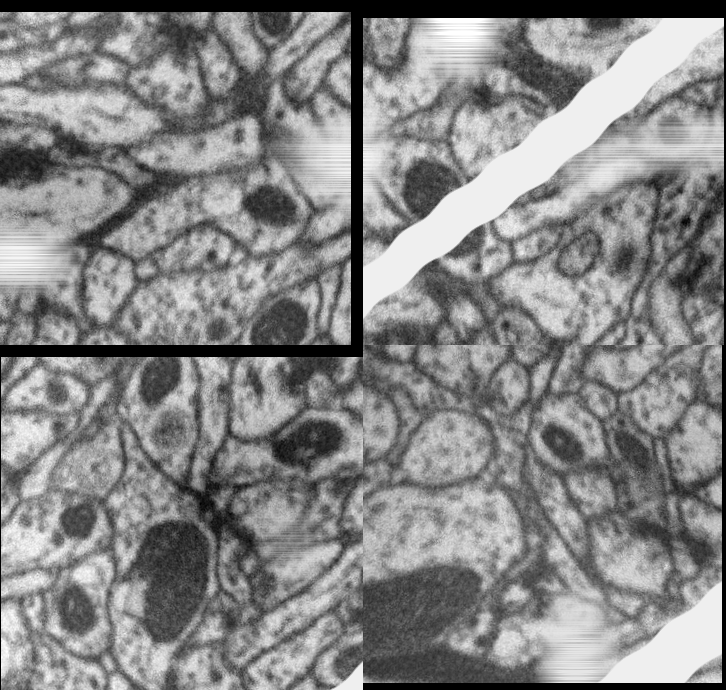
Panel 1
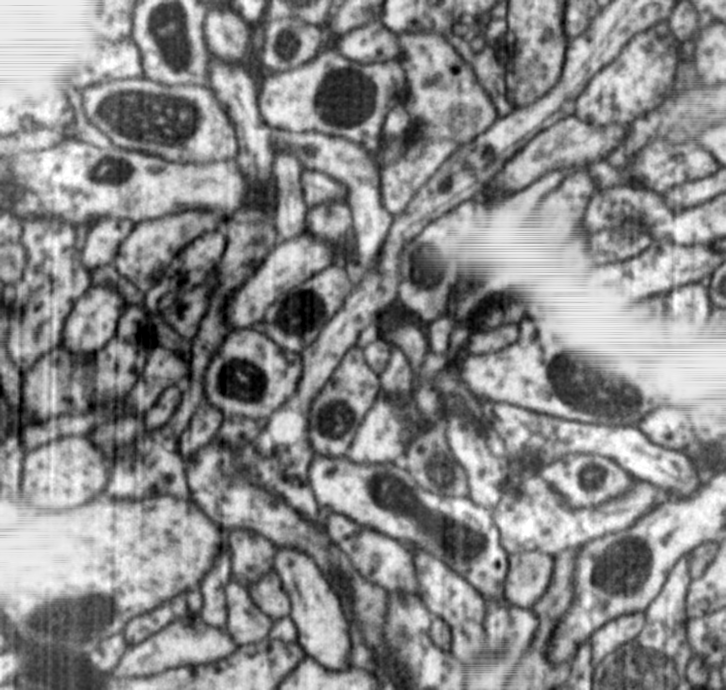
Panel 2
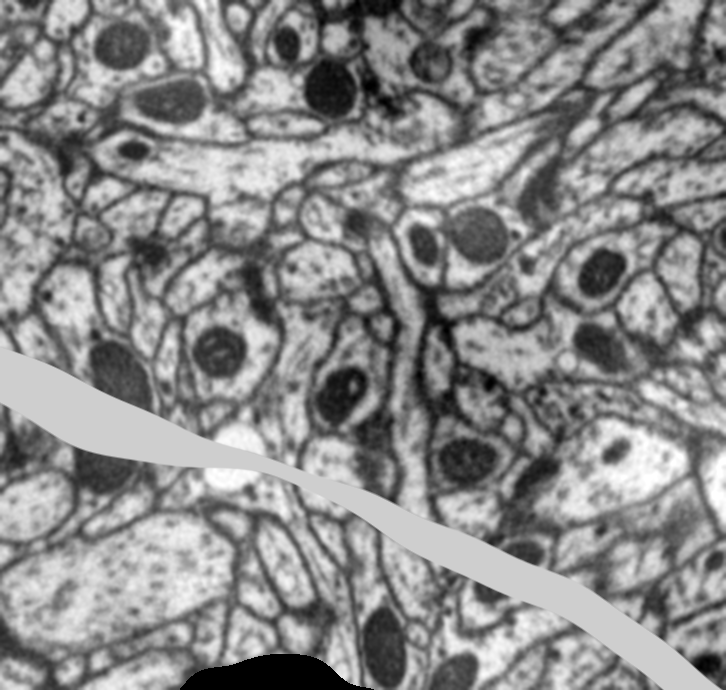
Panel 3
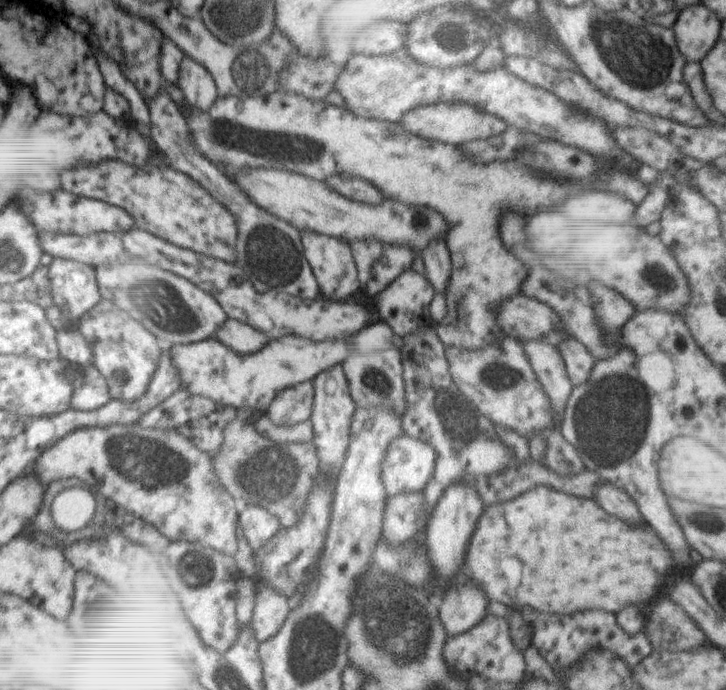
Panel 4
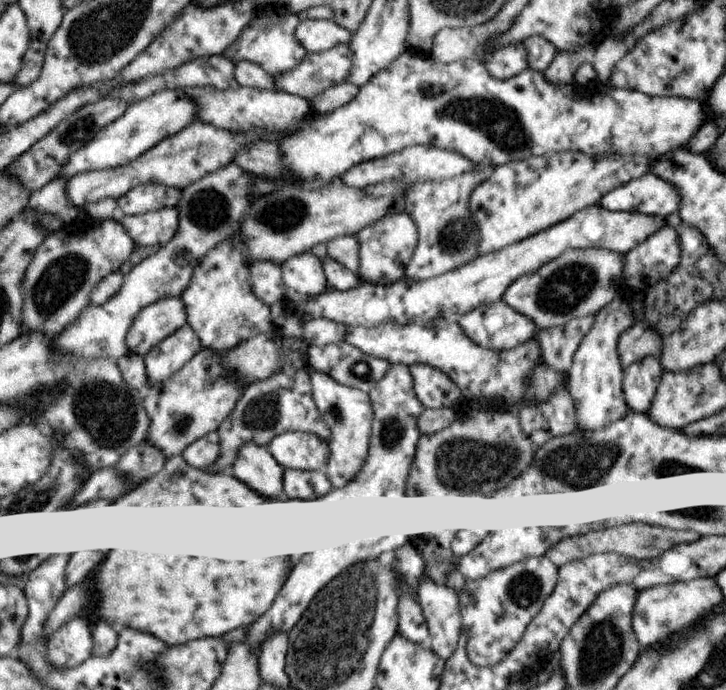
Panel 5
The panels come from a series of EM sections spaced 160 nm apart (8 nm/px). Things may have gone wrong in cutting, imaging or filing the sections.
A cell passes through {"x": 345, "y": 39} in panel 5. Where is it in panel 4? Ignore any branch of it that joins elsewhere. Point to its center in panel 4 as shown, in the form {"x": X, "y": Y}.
{"x": 382, "y": 38}

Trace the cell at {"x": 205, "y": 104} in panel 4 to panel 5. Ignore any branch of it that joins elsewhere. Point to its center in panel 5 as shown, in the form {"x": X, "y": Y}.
{"x": 508, "y": 61}

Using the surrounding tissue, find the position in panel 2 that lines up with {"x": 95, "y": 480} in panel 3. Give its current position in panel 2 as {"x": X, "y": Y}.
{"x": 103, "y": 453}

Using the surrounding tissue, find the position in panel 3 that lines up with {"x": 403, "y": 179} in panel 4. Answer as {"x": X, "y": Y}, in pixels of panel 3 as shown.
{"x": 315, "y": 163}

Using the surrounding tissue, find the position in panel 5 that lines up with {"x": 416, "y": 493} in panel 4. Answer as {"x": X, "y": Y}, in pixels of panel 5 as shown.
{"x": 310, "y": 475}

